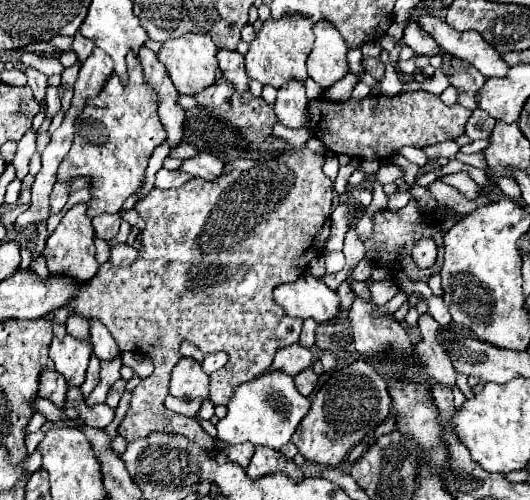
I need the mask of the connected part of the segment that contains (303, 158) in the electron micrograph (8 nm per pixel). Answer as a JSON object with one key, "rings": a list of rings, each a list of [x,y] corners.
{"rings":[[[302,146],[302,148],[298,148],[298,150],[296,150],[296,148],[288,148],[284,154],[280,154],[278,158],[272,158],[272,160],[258,160],[258,162],[254,162],[254,160],[234,160],[234,162],[228,162],[228,164],[224,166],[224,174],[222,174],[218,180],[204,182],[204,180],[192,178],[192,180],[188,180],[186,184],[182,184],[182,186],[178,186],[178,188],[170,188],[170,190],[154,188],[146,198],[142,198],[142,200],[134,206],[134,210],[136,210],[136,212],[144,218],[144,222],[146,222],[146,230],[142,232],[142,244],[144,244],[144,246],[142,246],[142,250],[138,252],[140,258],[138,258],[130,268],[116,268],[116,266],[112,266],[110,262],[102,264],[100,270],[98,270],[98,274],[94,276],[94,280],[90,280],[90,284],[84,284],[84,286],[78,290],[78,294],[72,298],[72,302],[68,302],[66,306],[62,306],[62,308],[58,308],[58,310],[54,310],[54,312],[48,312],[48,314],[44,316],[44,320],[52,322],[52,324],[54,324],[54,322],[66,324],[66,320],[68,320],[68,316],[70,316],[72,312],[78,314],[78,316],[84,316],[86,320],[96,318],[96,320],[100,320],[100,322],[110,330],[110,334],[114,336],[114,340],[116,340],[116,344],[118,344],[118,348],[120,348],[122,352],[124,352],[124,350],[136,350],[138,354],[146,354],[146,356],[152,359],[154,371],[150,376],[142,379],[133,391],[128,414],[126,414],[126,418],[122,420],[122,424],[120,424],[120,428],[118,428],[118,434],[124,436],[126,442],[130,442],[130,440],[134,440],[134,438],[144,438],[144,436],[148,436],[148,434],[152,434],[152,432],[168,432],[168,434],[182,434],[182,436],[186,436],[188,440],[194,440],[194,442],[196,442],[198,446],[202,446],[202,448],[214,448],[214,440],[200,428],[200,424],[198,424],[196,420],[184,420],[184,416],[166,410],[166,406],[164,406],[164,398],[169,395],[172,368],[174,368],[176,362],[182,358],[182,354],[180,354],[180,344],[182,344],[184,340],[190,340],[190,342],[196,344],[200,350],[206,350],[206,354],[208,354],[208,352],[224,350],[224,352],[229,355],[227,364],[215,373],[210,374],[210,400],[214,405],[223,406],[228,405],[236,386],[240,386],[240,384],[244,384],[244,382],[256,378],[258,374],[262,374],[262,372],[266,372],[266,370],[270,368],[270,364],[272,364],[272,360],[274,360],[274,356],[276,356],[276,352],[278,352],[280,348],[286,348],[286,346],[298,342],[300,330],[302,330],[302,320],[286,316],[284,310],[282,310],[278,304],[274,304],[274,294],[272,294],[272,290],[274,290],[276,286],[284,284],[284,282],[294,282],[294,280],[298,280],[298,278],[304,274],[304,270],[306,270],[306,266],[310,264],[310,260],[316,258],[318,254],[322,254],[322,250],[324,250],[324,246],[326,246],[326,240],[328,240],[328,236],[330,236],[330,226],[332,226],[330,214],[332,214],[332,204],[334,204],[334,202],[332,202],[332,200],[334,200],[334,184],[332,184],[330,178],[324,176],[322,164],[324,164],[324,154],[316,154],[316,152],[312,152],[310,148]]]}

